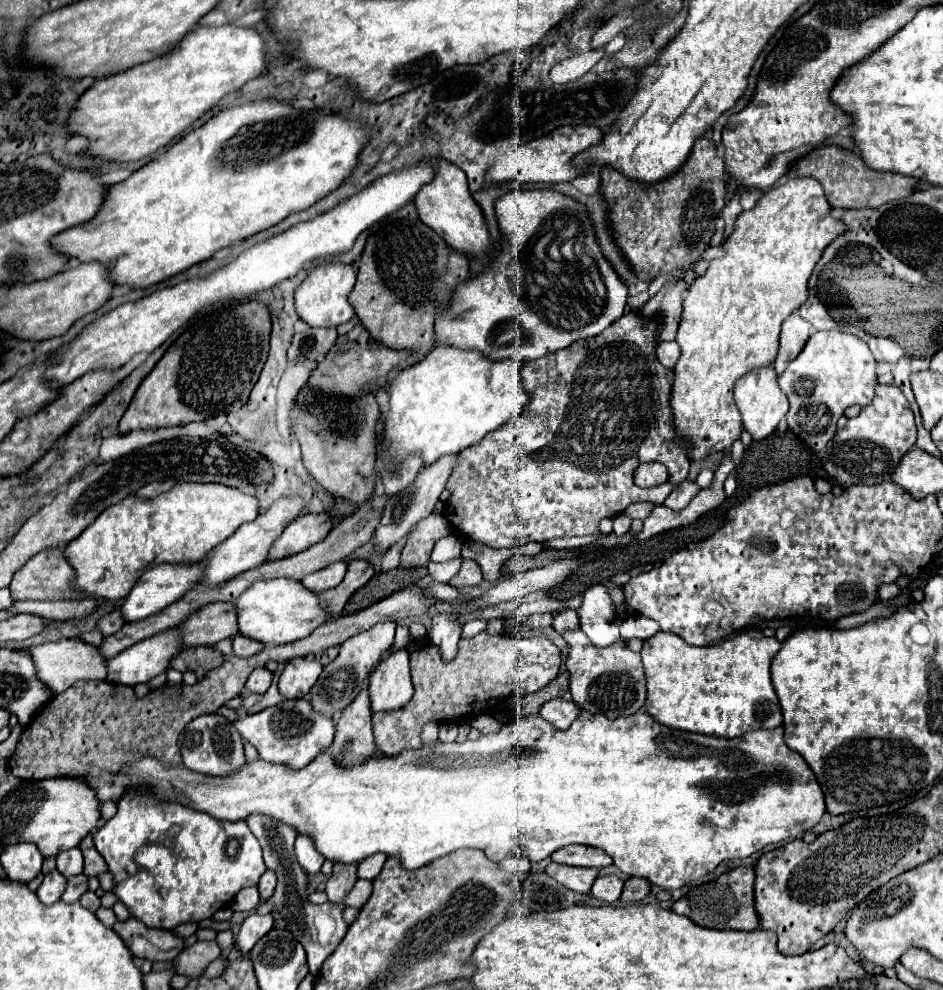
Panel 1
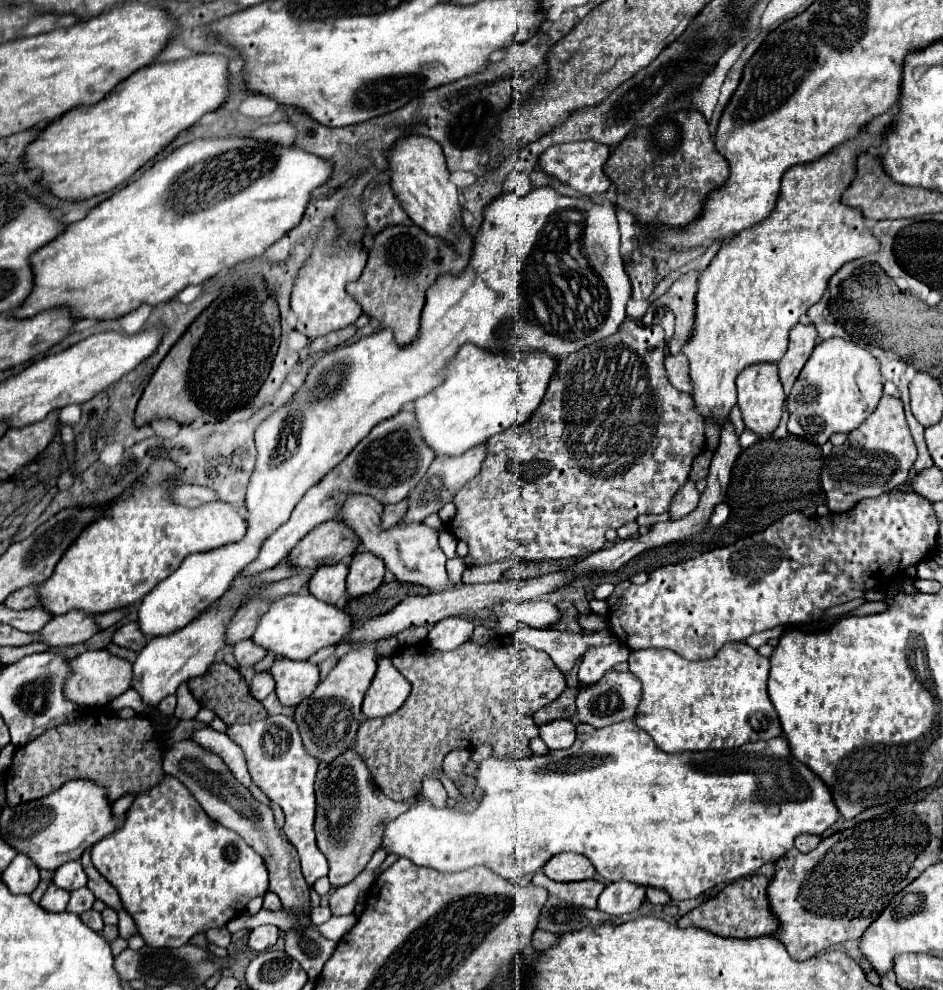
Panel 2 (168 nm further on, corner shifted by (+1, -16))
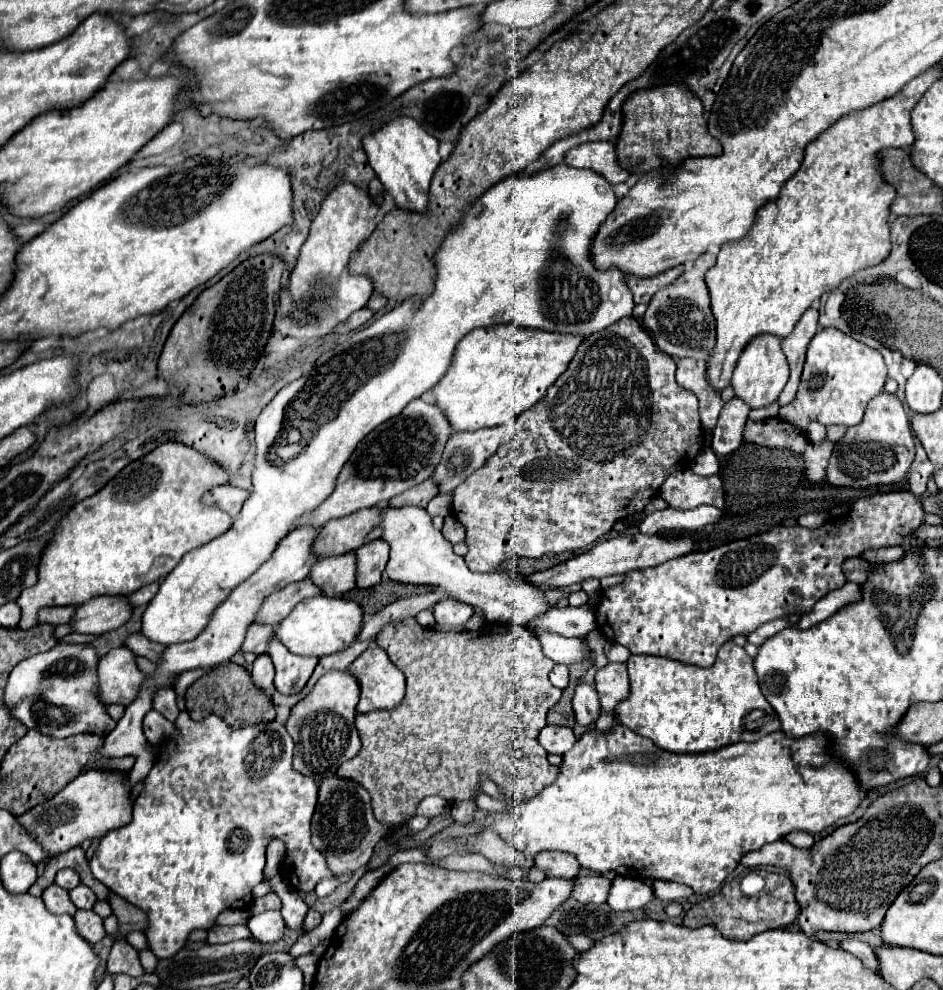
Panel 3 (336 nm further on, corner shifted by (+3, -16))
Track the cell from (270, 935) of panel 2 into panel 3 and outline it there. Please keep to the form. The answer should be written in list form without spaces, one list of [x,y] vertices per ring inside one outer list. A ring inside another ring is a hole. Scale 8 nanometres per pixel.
[[[263,912],[259,916],[251,916],[247,926],[249,926],[253,938],[259,940],[261,944],[277,942],[285,932],[285,924],[283,924],[283,918],[279,912]]]

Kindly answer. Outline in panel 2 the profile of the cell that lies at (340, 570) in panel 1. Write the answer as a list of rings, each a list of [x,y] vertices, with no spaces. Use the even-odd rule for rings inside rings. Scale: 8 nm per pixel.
[[[337,562],[333,566],[321,566],[315,570],[315,574],[309,580],[309,592],[327,602],[327,604],[337,604],[341,596],[347,594],[345,588],[345,578],[347,578],[347,564]]]

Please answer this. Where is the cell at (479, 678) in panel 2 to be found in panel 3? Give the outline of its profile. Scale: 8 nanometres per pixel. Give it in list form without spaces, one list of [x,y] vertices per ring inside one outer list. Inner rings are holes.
[[[413,618],[405,620],[405,622],[397,622],[397,624],[389,624],[375,640],[389,656],[389,660],[399,668],[403,670],[405,678],[407,678],[407,694],[403,698],[403,704],[399,708],[393,708],[389,712],[367,712],[367,714],[357,714],[357,720],[355,720],[355,726],[359,730],[359,736],[361,736],[361,750],[355,758],[343,762],[339,766],[339,774],[341,776],[347,776],[347,778],[353,778],[357,780],[359,784],[365,784],[365,788],[369,790],[371,794],[371,800],[373,800],[373,812],[375,812],[375,818],[377,820],[383,820],[385,824],[391,824],[391,826],[401,826],[409,816],[413,816],[415,812],[415,806],[419,804],[421,798],[425,796],[431,796],[431,794],[437,794],[437,796],[443,796],[451,802],[457,802],[457,800],[471,800],[479,788],[479,776],[481,772],[487,772],[489,778],[507,790],[507,796],[511,796],[511,800],[527,800],[527,796],[533,796],[535,792],[539,792],[539,788],[543,788],[543,784],[551,784],[551,780],[555,780],[557,776],[557,766],[549,764],[547,762],[547,752],[545,748],[539,744],[537,736],[541,732],[541,728],[547,724],[545,722],[545,716],[547,716],[547,710],[559,702],[563,690],[555,688],[551,682],[549,682],[549,672],[551,668],[555,666],[545,654],[543,654],[543,648],[541,648],[541,642],[537,640],[535,634],[531,634],[527,628],[523,626],[515,626],[515,624],[485,624],[481,630],[477,632],[459,632],[459,634],[453,634],[453,632],[439,632],[439,630],[429,630],[429,628],[421,628]],[[437,752],[441,756],[441,762],[435,770],[427,770],[425,766],[425,760],[429,754]]]

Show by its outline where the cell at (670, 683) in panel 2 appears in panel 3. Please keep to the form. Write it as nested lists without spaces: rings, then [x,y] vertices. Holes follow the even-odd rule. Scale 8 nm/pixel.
[[[731,640],[719,648],[717,660],[709,668],[651,654],[631,654],[627,670],[631,694],[617,708],[619,722],[635,734],[649,736],[667,752],[699,754],[735,742],[755,742],[781,730],[777,712],[761,694],[753,658]]]

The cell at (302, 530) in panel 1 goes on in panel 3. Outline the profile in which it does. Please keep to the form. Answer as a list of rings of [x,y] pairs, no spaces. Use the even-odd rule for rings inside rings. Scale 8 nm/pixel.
[[[375,506],[337,520],[329,520],[325,526],[321,526],[317,538],[313,540],[311,552],[317,558],[353,552],[367,542],[367,534],[375,526],[379,526],[379,508]]]

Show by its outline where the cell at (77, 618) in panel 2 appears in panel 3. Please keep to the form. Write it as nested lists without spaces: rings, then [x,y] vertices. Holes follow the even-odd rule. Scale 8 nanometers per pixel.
[[[101,596],[81,604],[69,626],[77,634],[105,634],[123,626],[131,616],[131,606],[123,596]]]

